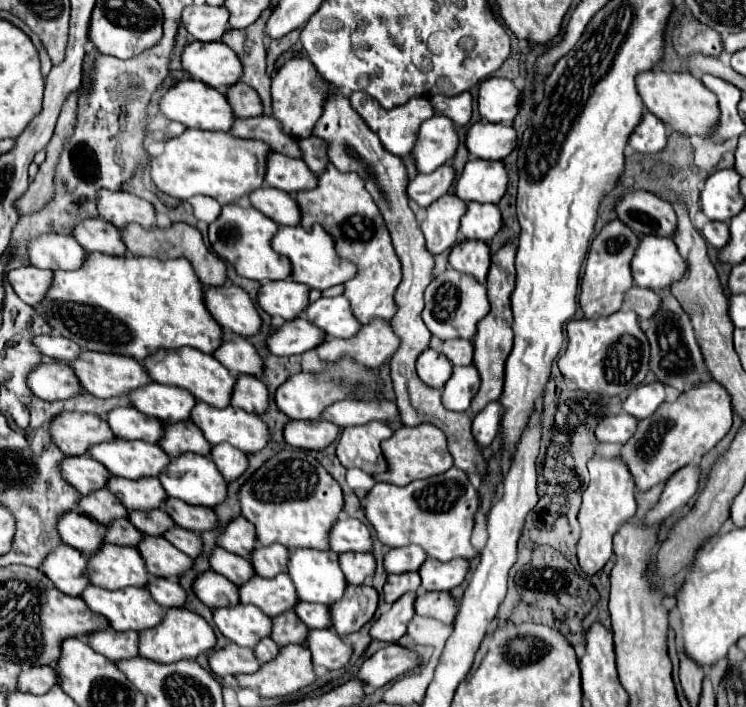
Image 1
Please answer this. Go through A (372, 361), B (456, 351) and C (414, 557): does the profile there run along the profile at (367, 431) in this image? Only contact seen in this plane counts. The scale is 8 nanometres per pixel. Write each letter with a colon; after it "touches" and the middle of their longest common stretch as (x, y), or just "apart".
A: apart
B: apart
C: apart

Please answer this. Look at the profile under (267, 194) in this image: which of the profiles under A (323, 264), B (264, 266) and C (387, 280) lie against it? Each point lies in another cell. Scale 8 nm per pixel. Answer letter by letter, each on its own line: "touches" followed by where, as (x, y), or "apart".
A: touches (290, 225)
B: touches (265, 215)
C: touches (297, 202)

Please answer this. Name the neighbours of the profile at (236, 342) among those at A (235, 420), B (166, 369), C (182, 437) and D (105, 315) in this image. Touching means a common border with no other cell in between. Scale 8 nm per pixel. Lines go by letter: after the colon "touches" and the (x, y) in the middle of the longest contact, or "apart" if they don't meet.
A: apart
B: touches (224, 365)
C: apart
D: touches (220, 343)

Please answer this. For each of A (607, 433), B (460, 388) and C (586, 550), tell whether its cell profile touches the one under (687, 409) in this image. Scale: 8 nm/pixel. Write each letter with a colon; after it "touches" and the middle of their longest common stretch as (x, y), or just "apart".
A: touches (632, 435)
B: apart
C: touches (628, 470)

